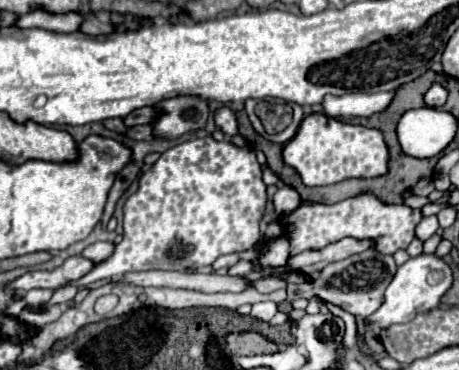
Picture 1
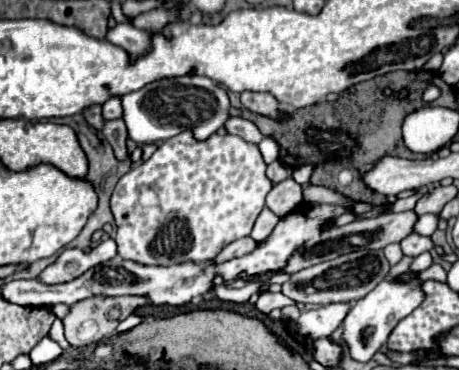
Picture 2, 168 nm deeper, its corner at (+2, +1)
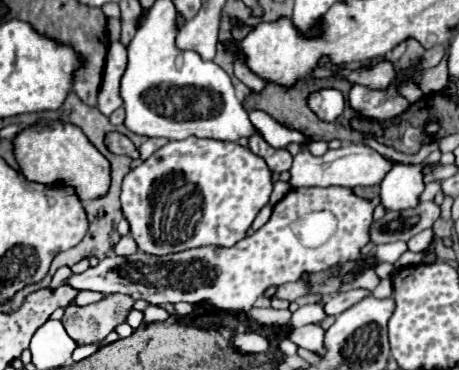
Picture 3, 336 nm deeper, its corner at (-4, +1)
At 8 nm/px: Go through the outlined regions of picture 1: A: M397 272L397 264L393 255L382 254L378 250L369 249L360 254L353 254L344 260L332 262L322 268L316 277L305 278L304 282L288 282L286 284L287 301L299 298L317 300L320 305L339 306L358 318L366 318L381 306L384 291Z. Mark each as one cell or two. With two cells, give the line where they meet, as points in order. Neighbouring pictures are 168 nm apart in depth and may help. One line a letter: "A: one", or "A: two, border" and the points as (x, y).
A: one

